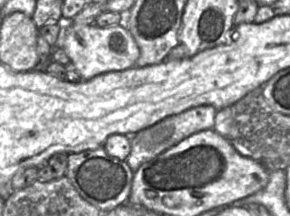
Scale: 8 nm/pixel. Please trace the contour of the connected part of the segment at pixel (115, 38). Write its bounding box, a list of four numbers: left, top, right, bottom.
[60,21,140,81]

